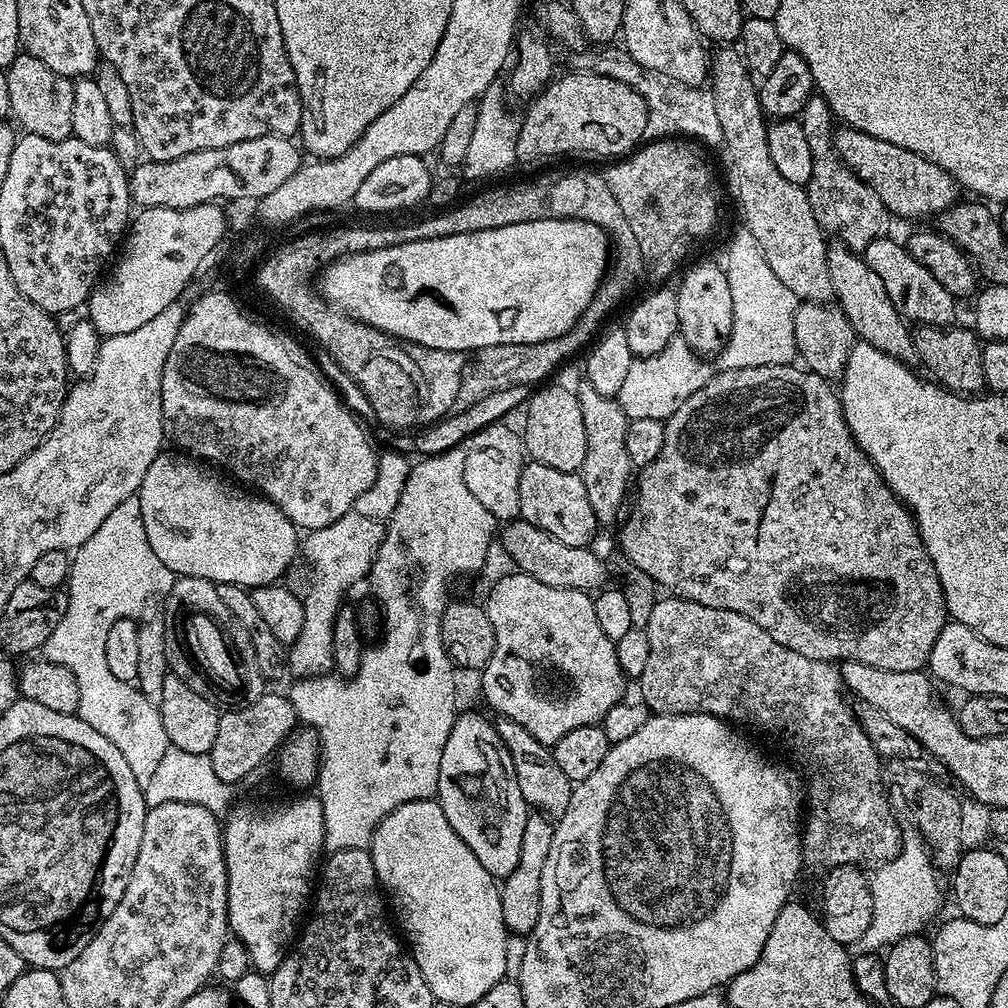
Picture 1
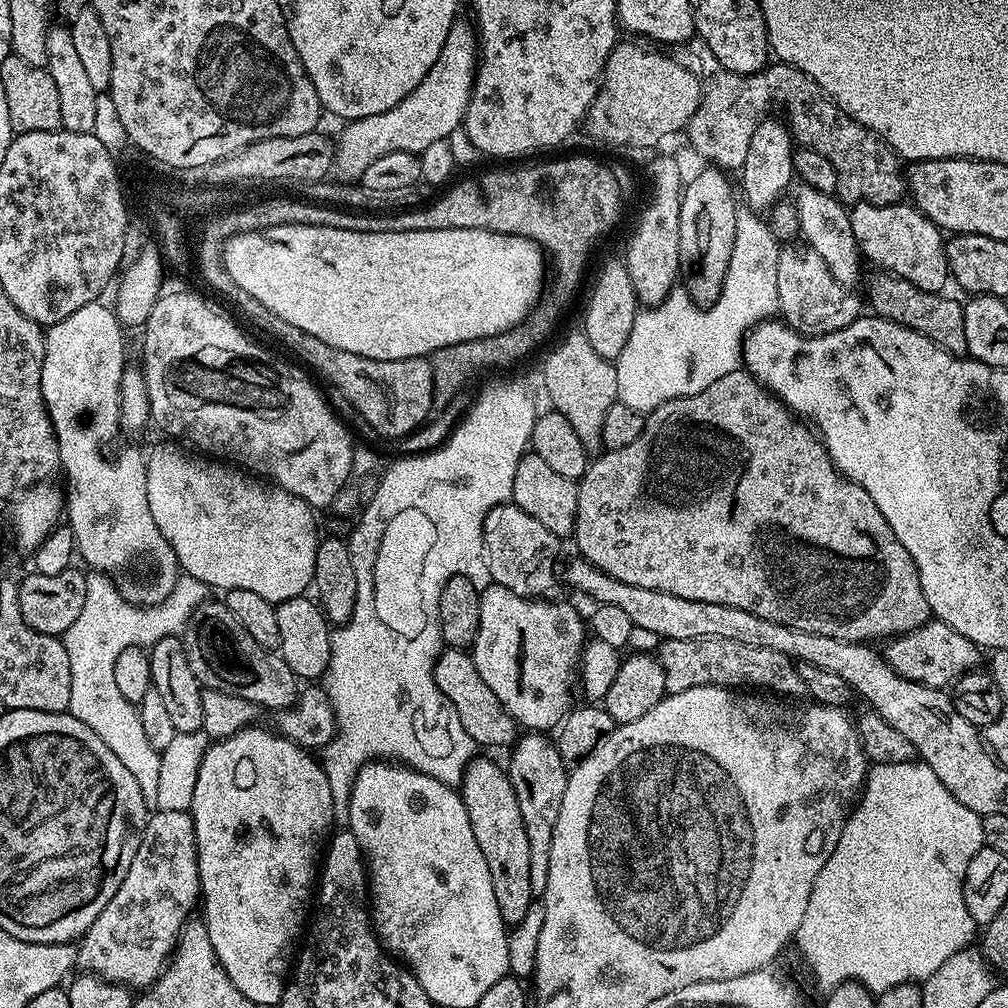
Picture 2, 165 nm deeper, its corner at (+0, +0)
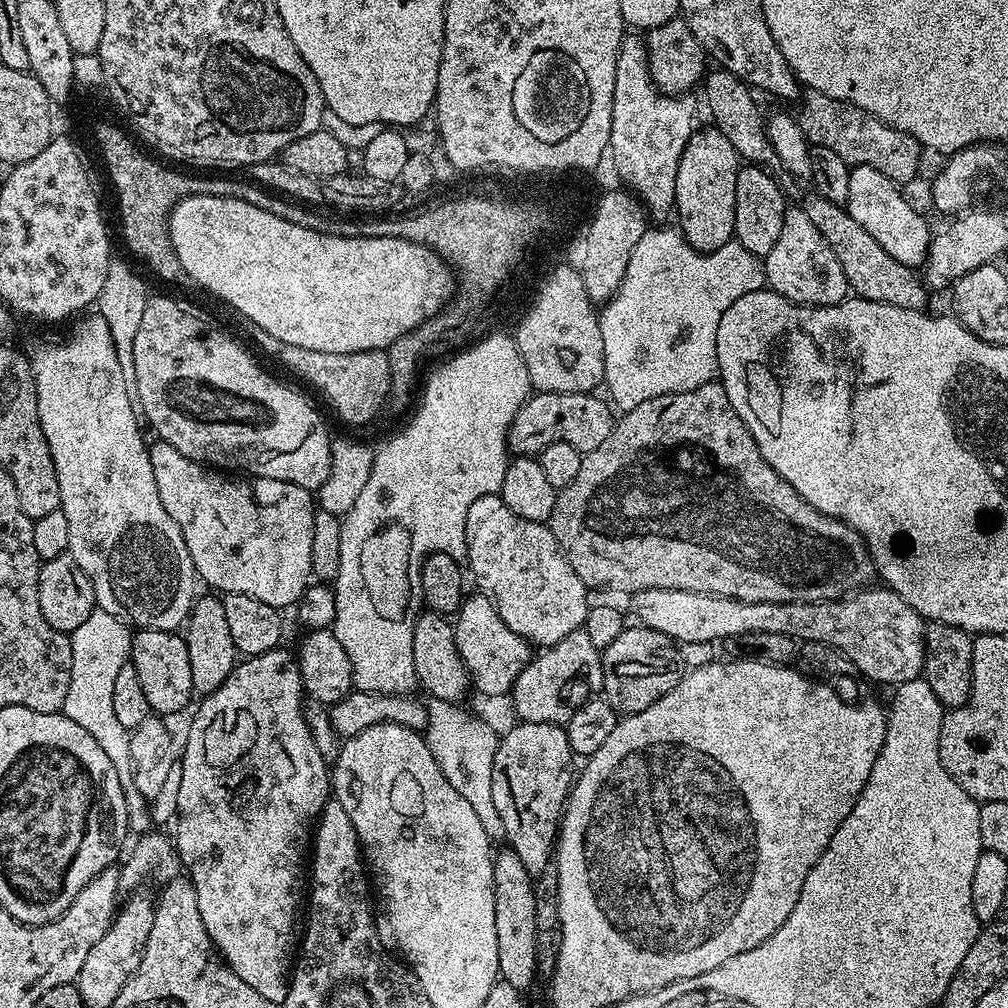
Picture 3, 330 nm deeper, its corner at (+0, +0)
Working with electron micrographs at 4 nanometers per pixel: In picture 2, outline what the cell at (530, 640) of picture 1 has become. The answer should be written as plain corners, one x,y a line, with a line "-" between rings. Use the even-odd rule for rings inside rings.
489,584
480,593
480,617
478,618
478,634
470,649
474,658
474,666
478,666
478,674
482,674
482,679
486,681
486,686
494,690
498,702
506,706
506,710
516,719
517,725
521,729
547,733
547,728
555,729
560,721
572,711
574,701
572,701
572,687
575,689
578,684
578,669
580,667
580,657
584,654
586,643
586,620
580,617
580,612
572,604
555,604
552,598
529,598
514,594
514,590
506,590
506,586
501,584

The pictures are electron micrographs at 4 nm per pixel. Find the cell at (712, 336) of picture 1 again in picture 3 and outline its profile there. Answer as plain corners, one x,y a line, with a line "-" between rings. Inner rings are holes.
703,126
697,127
693,131
692,137
686,142
686,150
682,150
682,158
678,162
678,178
674,182
674,198
676,199
674,205
674,216
675,219
680,219
678,223
679,231
682,233
684,241
694,250
699,252
713,252
718,250
722,246
726,246
726,242
730,242
736,234
736,187
738,186
738,174
742,167
742,161
739,156
736,155
734,146
730,146
730,142
726,142
724,135
717,130
715,126

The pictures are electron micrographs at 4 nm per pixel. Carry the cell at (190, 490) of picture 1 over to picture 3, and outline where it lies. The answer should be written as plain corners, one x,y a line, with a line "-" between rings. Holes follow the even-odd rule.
157,439
155,443
149,447
148,457
154,470
154,482
158,482
158,498
162,498
166,514
170,514
178,530
182,530
182,538
186,542
186,550
190,550
197,577
212,587
209,589
220,594
250,594
250,598
258,598
258,602
266,602
266,606
281,610
287,610
291,604
293,607
313,579
311,543
317,511
313,493
302,486
265,476
235,480
232,477
235,475
213,470
199,460
186,458
186,454
174,450
174,446
165,440

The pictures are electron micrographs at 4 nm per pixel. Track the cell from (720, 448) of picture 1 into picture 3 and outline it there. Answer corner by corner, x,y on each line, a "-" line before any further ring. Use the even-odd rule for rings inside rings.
717,382
703,384
700,388
662,394
658,398
650,398
646,402
638,402
630,411
623,413
613,423
610,438
598,446
598,450
590,450
582,455
582,466
578,469
578,478
570,482
570,486
559,489
556,494
556,505
552,511
550,527
566,562
574,566
574,574
582,578
585,588
605,588
608,592
641,592
642,590
690,590
722,598
734,598
742,602
822,602
838,600
863,587
871,576
874,576
872,555
868,553
868,545
850,525
832,516
822,514
810,506
794,490
790,482
786,482
768,465
758,446
754,442
750,429
744,424
739,413
728,408
728,403
721,392
722,386

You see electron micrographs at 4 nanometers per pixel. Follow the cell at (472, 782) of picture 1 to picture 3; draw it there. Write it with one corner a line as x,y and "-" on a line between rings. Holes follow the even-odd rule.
510,850
497,851
492,861
492,885
494,886
494,930
498,934
498,966
499,979
510,982
510,986
527,990
532,983
538,980
536,974
536,931
534,930
534,878
522,866
518,854

